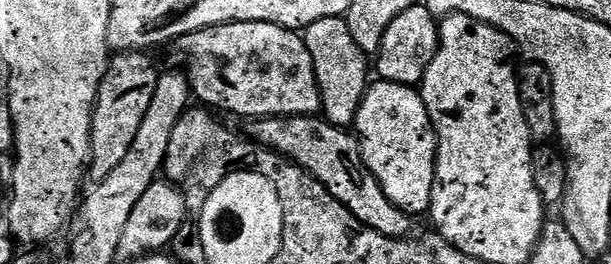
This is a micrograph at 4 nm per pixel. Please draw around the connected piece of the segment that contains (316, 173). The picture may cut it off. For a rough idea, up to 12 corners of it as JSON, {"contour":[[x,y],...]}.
{"contour":[[259,118],[252,141],[302,166],[359,221],[392,238],[414,219],[383,192],[348,129]]}

